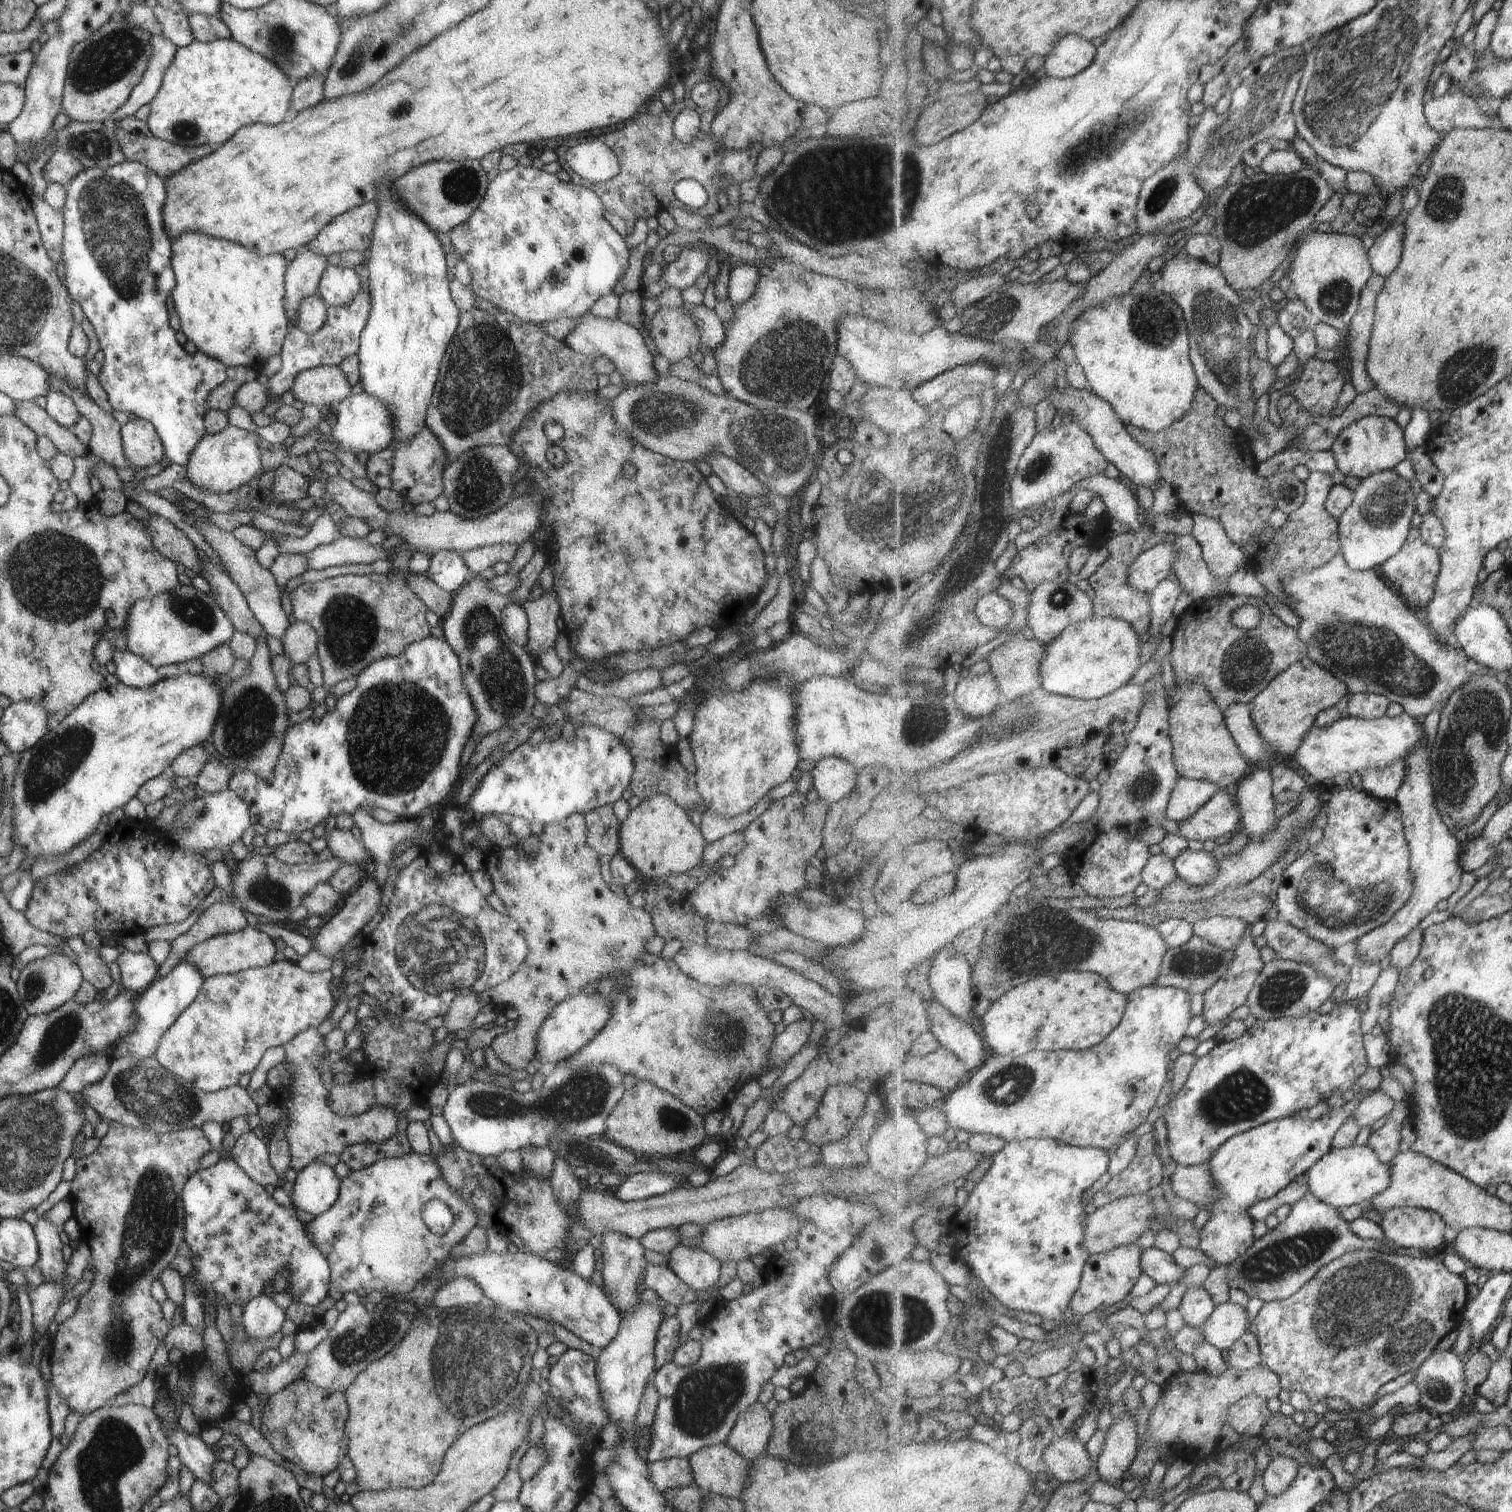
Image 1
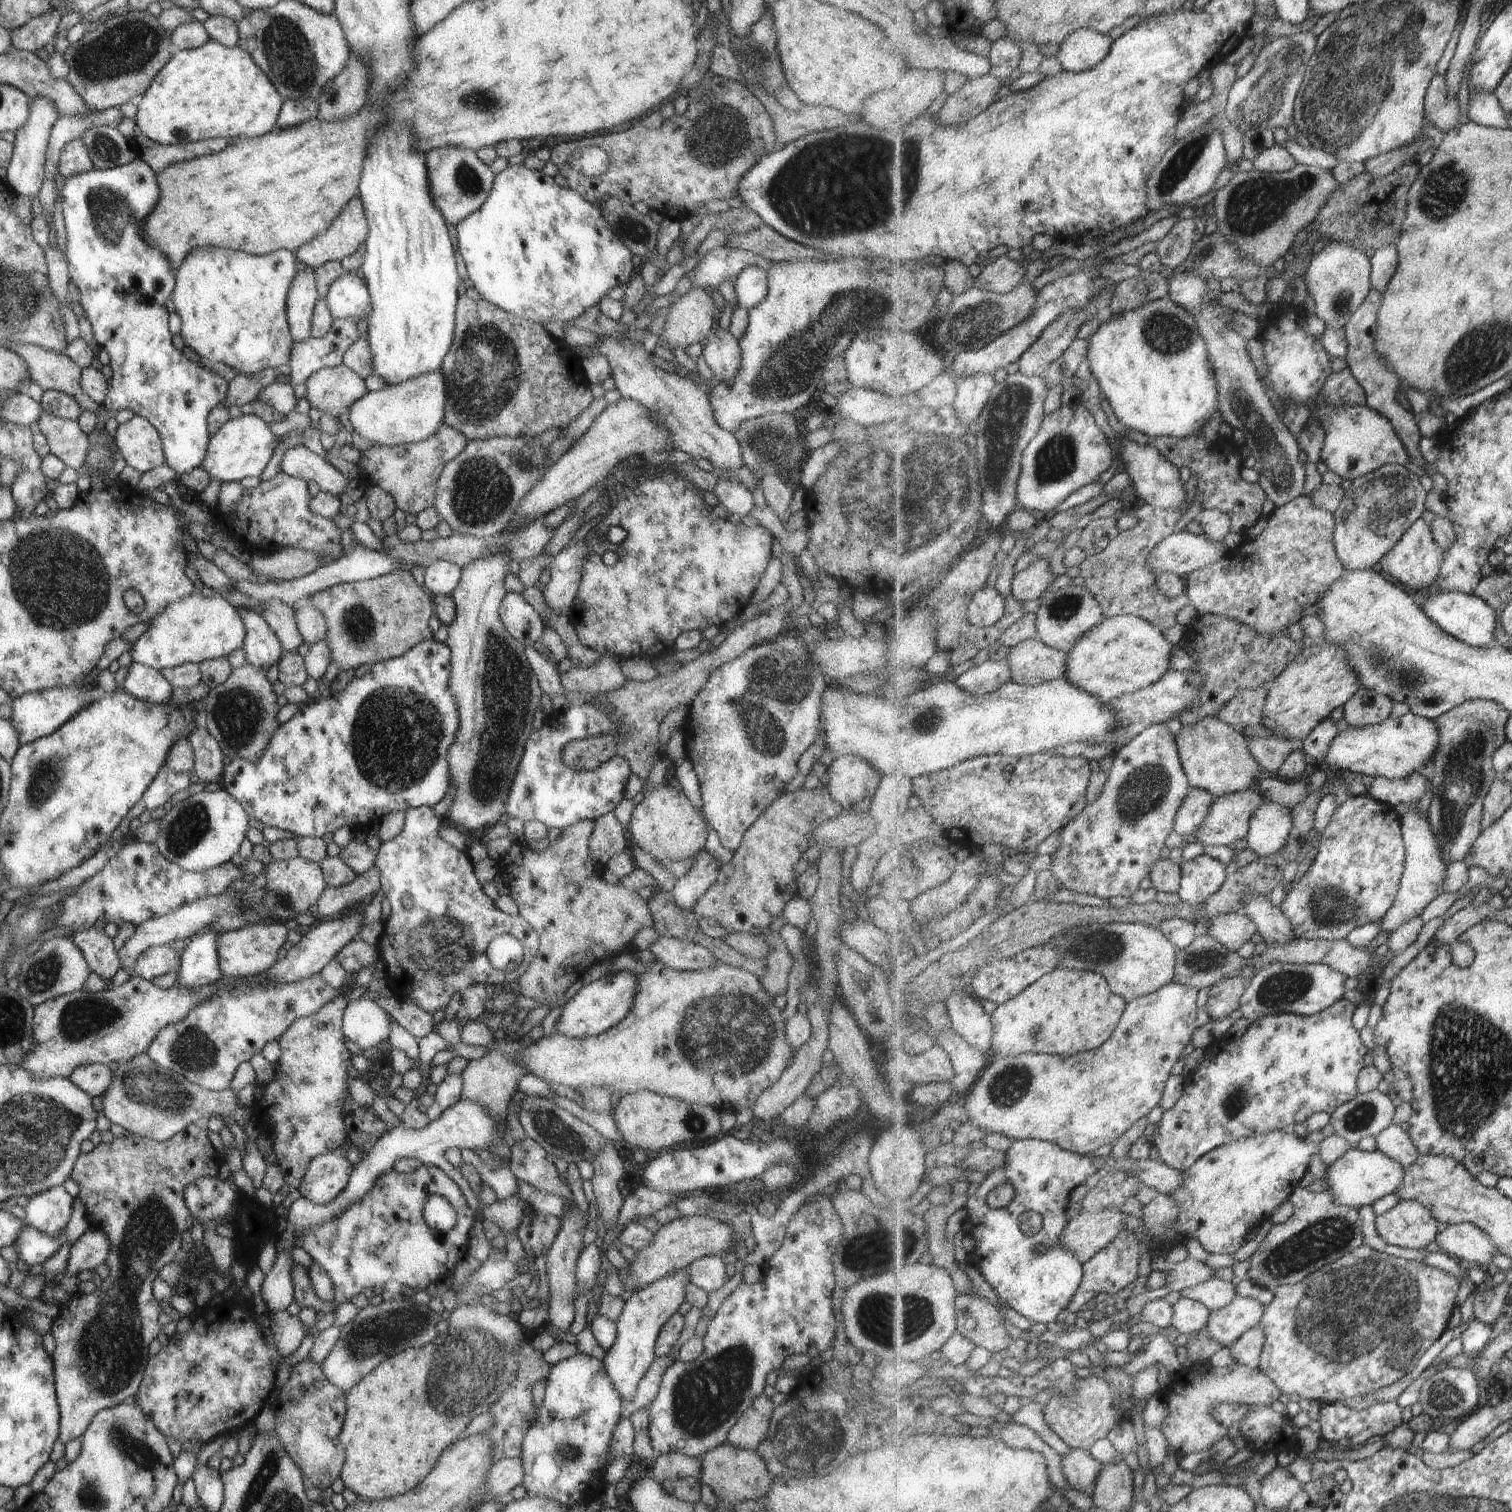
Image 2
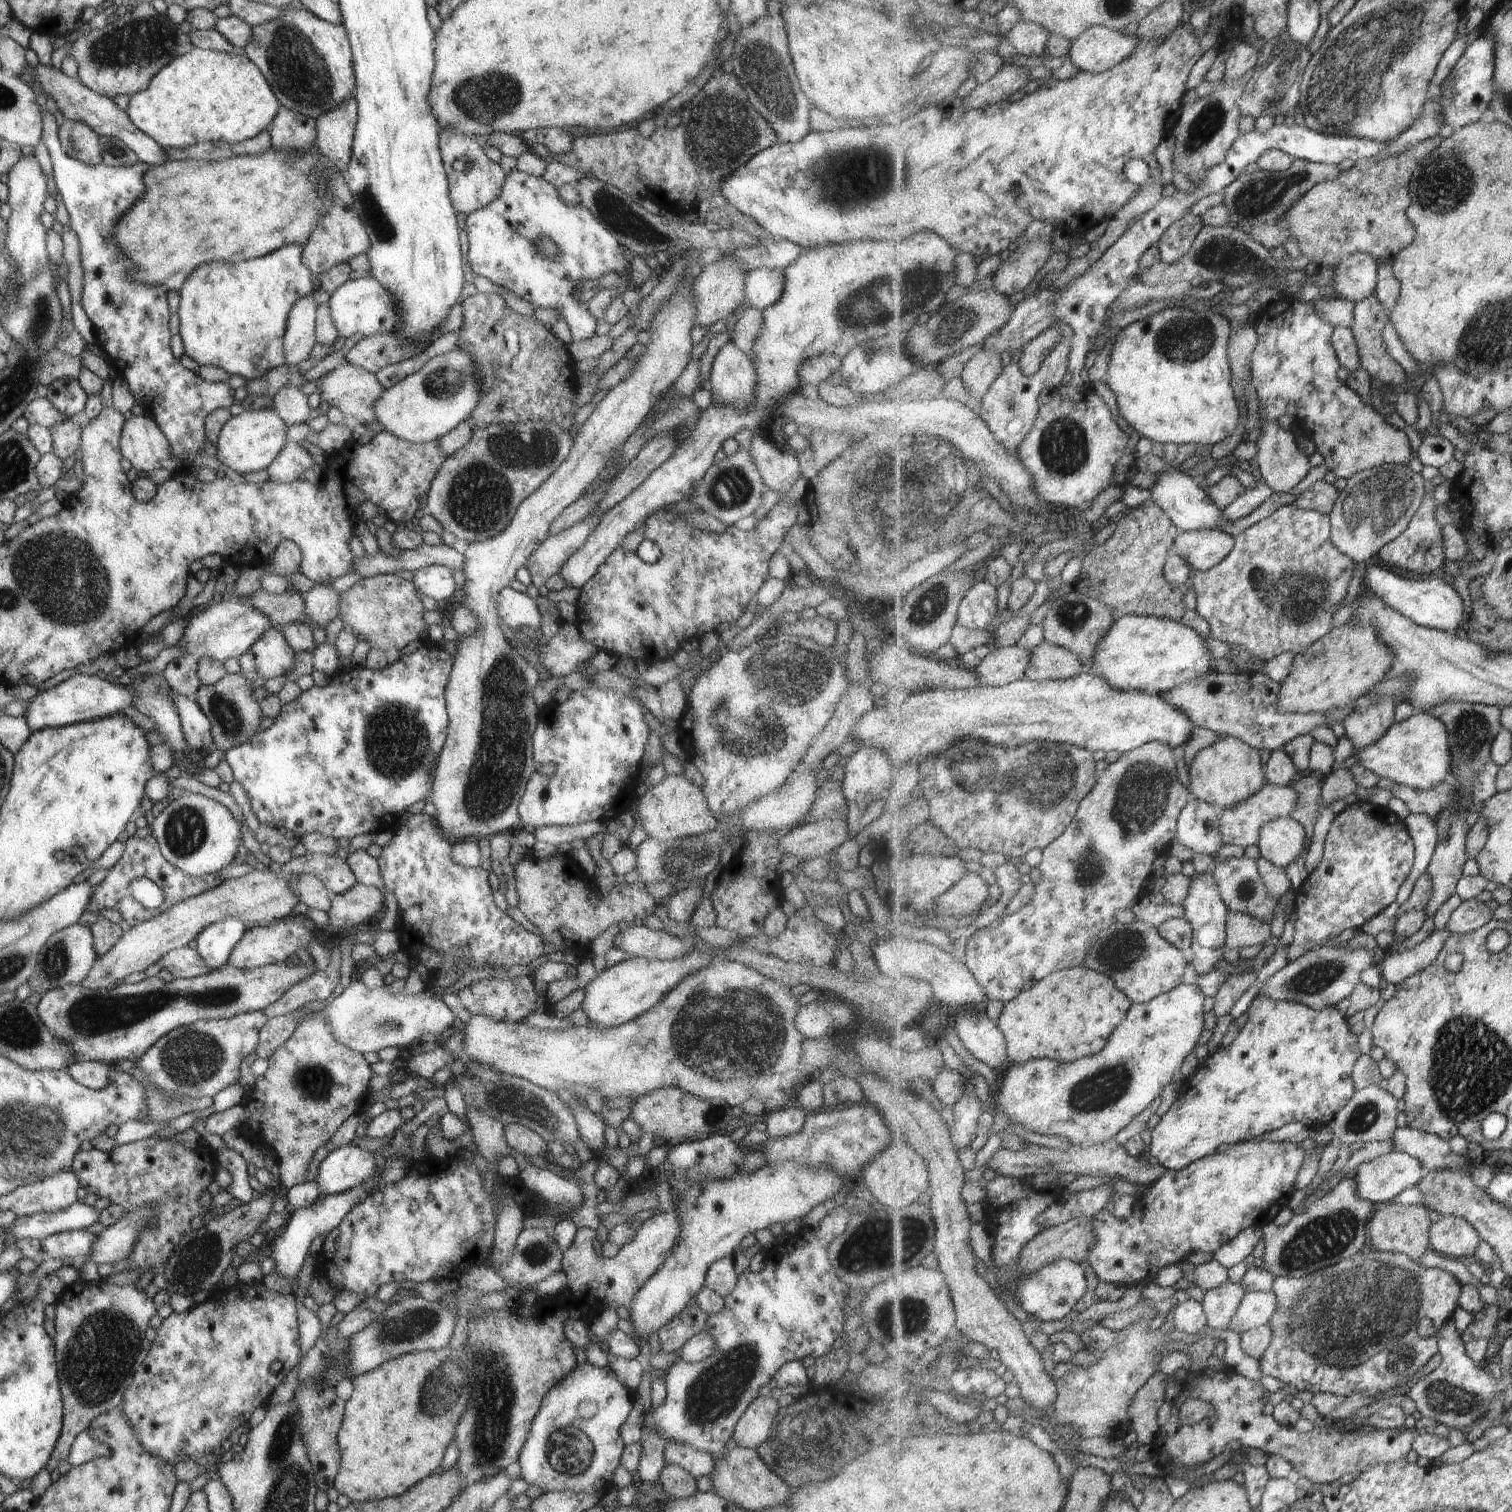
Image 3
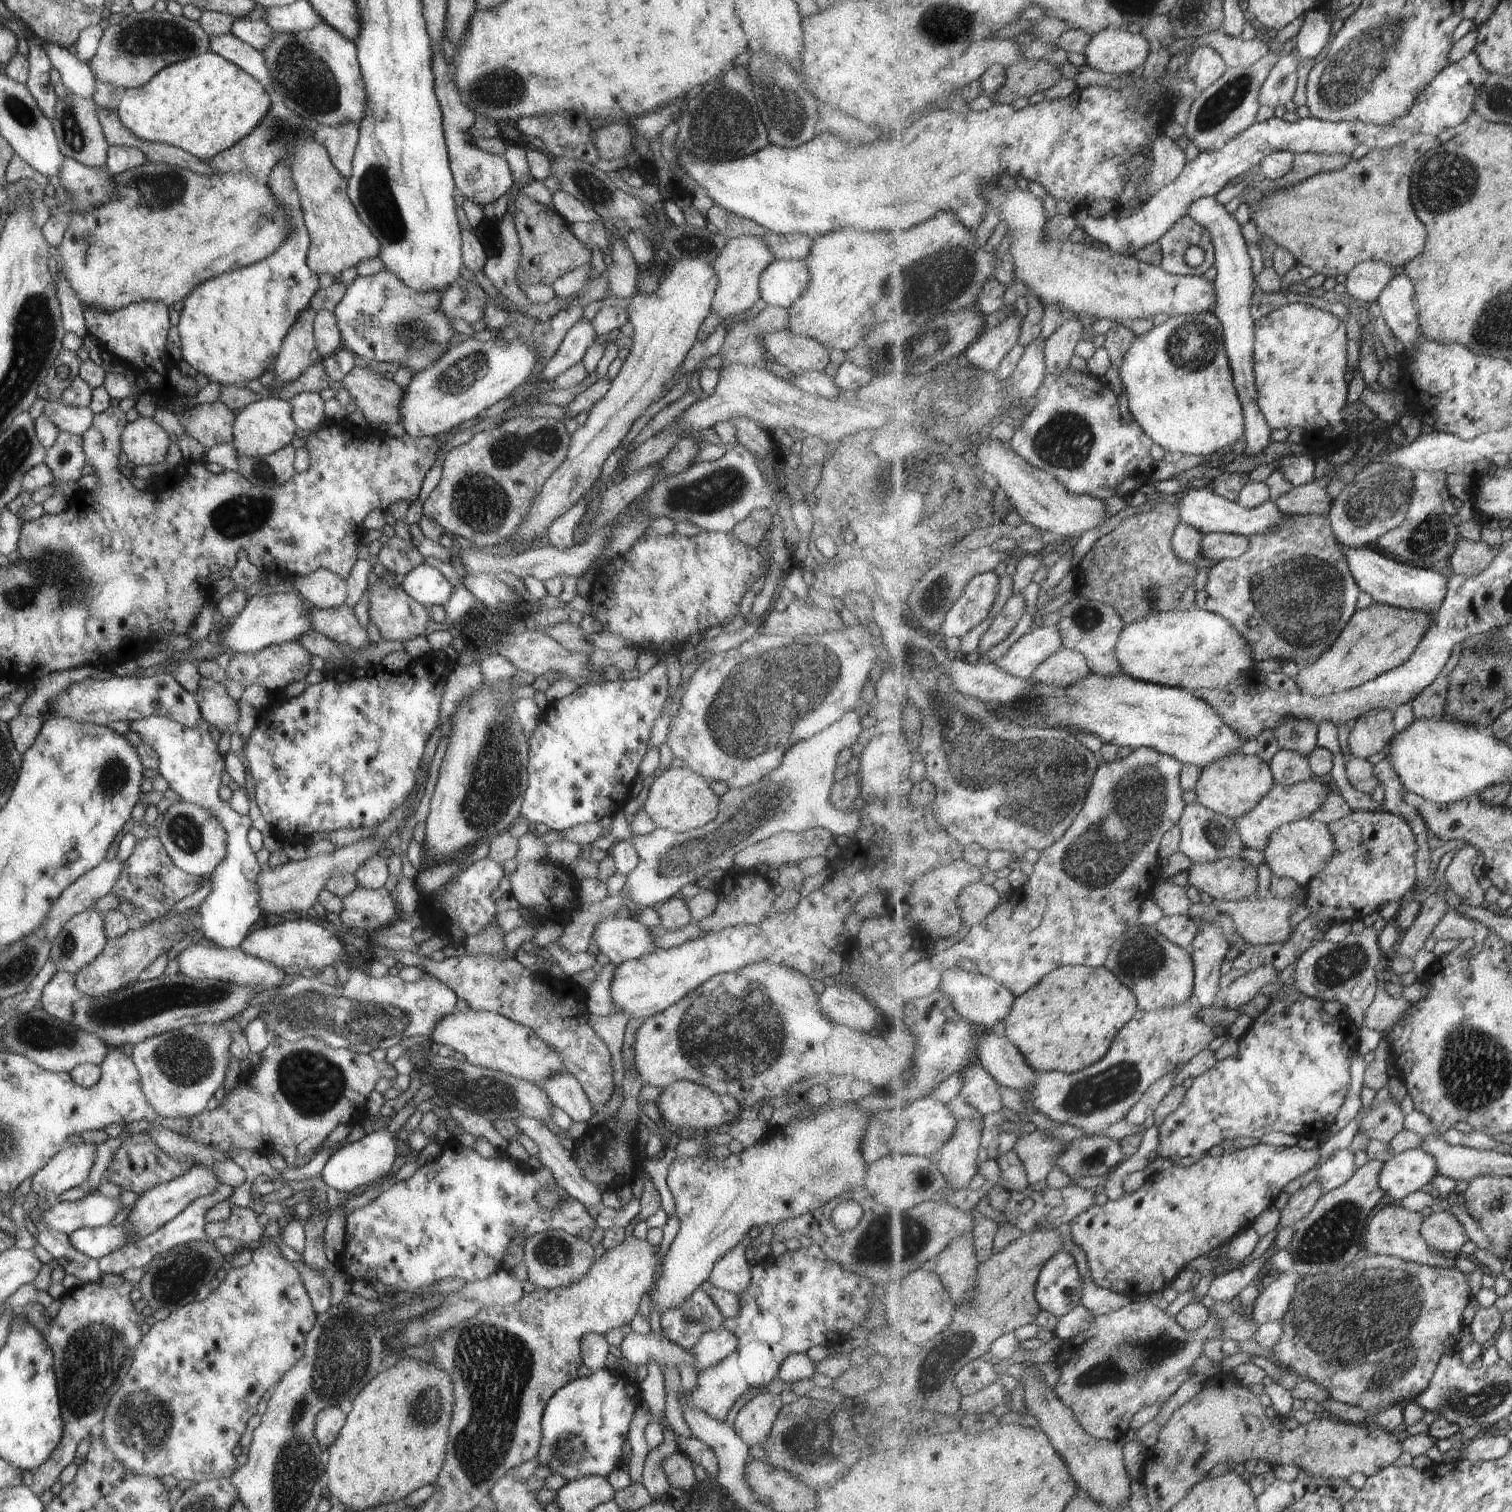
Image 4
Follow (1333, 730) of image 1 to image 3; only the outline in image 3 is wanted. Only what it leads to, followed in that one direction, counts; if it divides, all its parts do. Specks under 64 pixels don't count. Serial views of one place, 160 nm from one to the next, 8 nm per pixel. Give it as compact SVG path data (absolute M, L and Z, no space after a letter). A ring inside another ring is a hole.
M1417 711L1409 720L1396 722L1375 744L1355 750L1356 763L1395 785L1407 785L1422 791L1452 781L1452 758L1446 724L1431 712Z

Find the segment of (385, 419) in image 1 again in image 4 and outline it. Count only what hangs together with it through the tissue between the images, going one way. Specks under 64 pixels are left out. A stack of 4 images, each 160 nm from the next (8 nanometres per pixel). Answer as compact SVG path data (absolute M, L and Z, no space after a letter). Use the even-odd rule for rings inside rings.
M491 337L483 342L467 339L451 344L430 365L413 374L410 383L403 389L396 410L404 432L414 439L431 437L455 428L464 420L477 417L491 404L509 396L511 391L527 378L537 361L538 351L536 349L519 345L517 342L509 344L506 340L497 337Z

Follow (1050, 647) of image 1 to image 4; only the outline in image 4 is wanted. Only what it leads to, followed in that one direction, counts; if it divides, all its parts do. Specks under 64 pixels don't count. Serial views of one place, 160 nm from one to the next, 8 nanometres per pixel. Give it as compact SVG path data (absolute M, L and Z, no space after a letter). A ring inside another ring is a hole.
M1204 608L1150 614L1140 621L1125 625L1115 654L1125 675L1148 683L1182 687L1191 692L1243 680L1245 675L1253 671L1255 661L1246 638L1237 632L1234 625Z

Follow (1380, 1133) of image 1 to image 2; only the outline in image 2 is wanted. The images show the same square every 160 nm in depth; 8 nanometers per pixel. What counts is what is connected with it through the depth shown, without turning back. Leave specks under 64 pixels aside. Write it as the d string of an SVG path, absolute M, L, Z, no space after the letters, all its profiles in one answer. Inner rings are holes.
M1392 1124L1389 1128L1383 1129L1383 1132L1376 1136L1376 1143L1381 1152L1405 1168L1414 1165L1423 1155L1418 1146L1415 1146L1410 1134L1397 1124Z

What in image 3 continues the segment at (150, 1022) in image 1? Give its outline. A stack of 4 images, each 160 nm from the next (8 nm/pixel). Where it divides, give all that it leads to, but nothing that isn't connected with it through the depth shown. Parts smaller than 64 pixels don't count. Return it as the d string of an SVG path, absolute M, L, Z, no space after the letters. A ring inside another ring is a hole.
M229 916L206 926L195 938L195 950L208 969L218 969L227 962L233 945L247 924Z

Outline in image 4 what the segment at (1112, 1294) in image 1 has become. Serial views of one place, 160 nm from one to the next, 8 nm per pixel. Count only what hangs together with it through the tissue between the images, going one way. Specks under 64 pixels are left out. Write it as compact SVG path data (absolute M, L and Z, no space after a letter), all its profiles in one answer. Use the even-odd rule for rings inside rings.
M1261 1143L1234 1153L1213 1157L1205 1155L1190 1167L1172 1164L1165 1170L1157 1170L1147 1176L1147 1182L1139 1191L1125 1194L1123 1198L1108 1200L1103 1206L1091 1206L1070 1224L1072 1241L1086 1255L1088 1267L1097 1286L1123 1293L1133 1300L1148 1296L1157 1290L1165 1290L1192 1260L1207 1256L1211 1250L1231 1242L1251 1226L1267 1208L1271 1208L1283 1188L1295 1178L1307 1174L1319 1164L1322 1148L1303 1150L1301 1146L1270 1145Z

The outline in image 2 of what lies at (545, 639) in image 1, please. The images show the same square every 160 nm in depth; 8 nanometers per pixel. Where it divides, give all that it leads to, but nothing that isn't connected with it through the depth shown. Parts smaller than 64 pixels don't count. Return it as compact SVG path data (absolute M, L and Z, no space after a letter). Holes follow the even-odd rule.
M578 541L562 548L549 561L550 579L541 591L544 604L554 615L565 615L571 608L585 553L584 541Z

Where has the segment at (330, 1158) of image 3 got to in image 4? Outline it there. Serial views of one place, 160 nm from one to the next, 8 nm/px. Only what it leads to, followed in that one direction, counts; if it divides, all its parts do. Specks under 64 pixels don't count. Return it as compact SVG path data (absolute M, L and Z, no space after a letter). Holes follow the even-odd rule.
M379 1130L366 1133L360 1140L349 1143L333 1150L326 1163L321 1168L321 1178L326 1187L330 1186L339 1192L351 1192L359 1186L375 1184L389 1176L394 1160L395 1142L397 1138L391 1138L389 1132Z

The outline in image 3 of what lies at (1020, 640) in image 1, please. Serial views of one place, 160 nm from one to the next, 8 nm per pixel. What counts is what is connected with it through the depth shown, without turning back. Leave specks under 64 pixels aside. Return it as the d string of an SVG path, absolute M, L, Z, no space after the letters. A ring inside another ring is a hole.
M1043 640L1031 648L1025 676L1030 681L1067 680L1085 672L1086 665L1070 650Z

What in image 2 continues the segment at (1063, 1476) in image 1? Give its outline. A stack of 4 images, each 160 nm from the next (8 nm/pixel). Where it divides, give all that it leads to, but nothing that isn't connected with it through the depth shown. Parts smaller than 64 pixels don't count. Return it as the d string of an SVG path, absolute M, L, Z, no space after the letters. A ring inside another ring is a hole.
M1069 1447L1068 1453L1062 1456L1061 1472L1066 1480L1077 1490L1092 1496L1097 1477L1103 1465L1091 1456L1088 1450Z

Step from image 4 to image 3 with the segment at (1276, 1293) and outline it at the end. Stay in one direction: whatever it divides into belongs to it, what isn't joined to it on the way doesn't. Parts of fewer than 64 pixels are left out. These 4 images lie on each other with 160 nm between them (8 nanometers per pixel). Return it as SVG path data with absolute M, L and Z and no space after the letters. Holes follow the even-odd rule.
M1248 1292L1241 1301L1233 1318L1233 1330L1244 1333L1248 1330L1269 1325L1277 1310L1277 1297L1271 1293Z

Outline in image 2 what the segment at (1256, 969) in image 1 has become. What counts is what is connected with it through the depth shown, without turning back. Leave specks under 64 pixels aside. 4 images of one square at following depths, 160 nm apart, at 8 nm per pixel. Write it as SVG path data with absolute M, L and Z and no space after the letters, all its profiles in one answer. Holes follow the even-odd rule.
M1247 967L1241 975L1214 984L1208 994L1206 1008L1211 1020L1223 1020L1227 1016L1236 1016L1243 995L1255 978L1256 968Z

